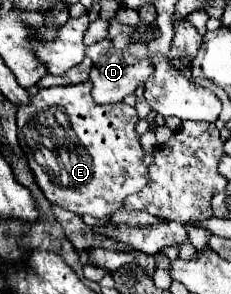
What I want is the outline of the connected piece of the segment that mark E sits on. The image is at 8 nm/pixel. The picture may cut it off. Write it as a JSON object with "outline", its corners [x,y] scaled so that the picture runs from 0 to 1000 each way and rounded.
{"outline":[[[390,276],[368,282],[342,282],[342,289],[290,289],[290,296],[212,296],[212,303],[169,303],[169,316],[134,323],[134,350],[126,364],[74,364],[74,439],[82,439],[82,500],[100,507],[108,534],[117,534],[117,554],[152,595],[152,616],[160,629],[177,636],[186,663],[229,690],[229,697],[255,697],[290,718],[316,718],[325,731],[403,731],[420,745],[446,745],[446,738],[481,738],[524,697],[532,697],[532,677],[567,656],[593,656],[610,650],[628,629],[645,629],[654,602],[645,602],[645,575],[619,561],[619,507],[610,507],[610,473],[602,473],[602,452],[584,446],[593,432],[593,371],[584,364],[558,364],[541,357],[532,344],[506,350],[506,357],[429,357],[411,350],[398,330],[398,282]]]}

